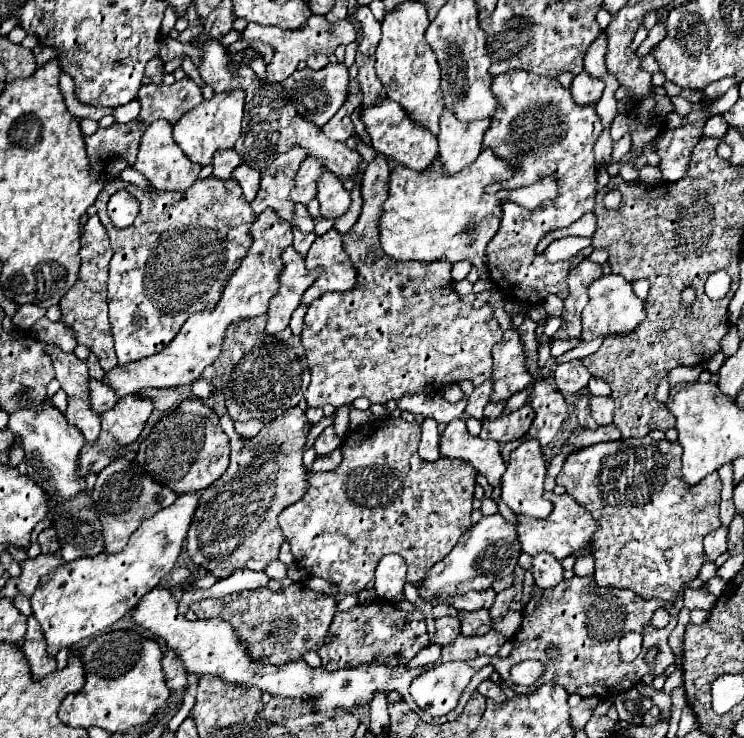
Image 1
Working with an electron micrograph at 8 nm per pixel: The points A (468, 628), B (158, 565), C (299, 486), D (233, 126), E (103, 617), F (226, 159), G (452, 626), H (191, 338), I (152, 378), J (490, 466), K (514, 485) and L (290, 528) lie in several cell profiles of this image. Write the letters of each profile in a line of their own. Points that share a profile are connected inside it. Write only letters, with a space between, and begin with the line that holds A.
A
B E
C
D
F
G
H I
J
K
L

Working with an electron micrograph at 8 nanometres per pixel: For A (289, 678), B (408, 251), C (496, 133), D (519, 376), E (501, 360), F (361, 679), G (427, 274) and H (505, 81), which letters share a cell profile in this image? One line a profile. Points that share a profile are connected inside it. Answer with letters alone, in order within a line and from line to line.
A F
B
C H
D E
G

